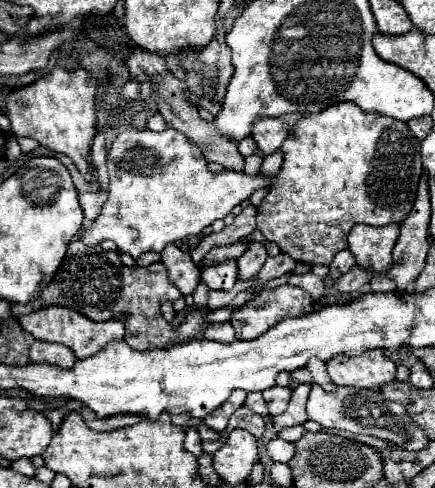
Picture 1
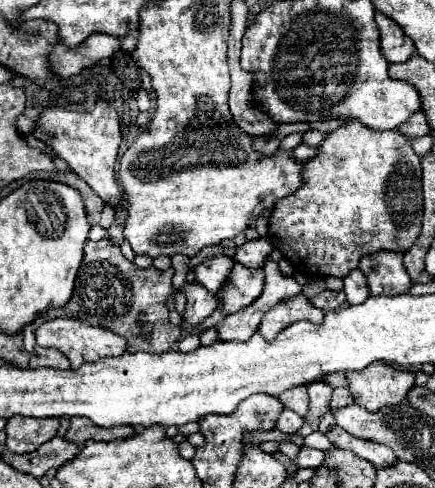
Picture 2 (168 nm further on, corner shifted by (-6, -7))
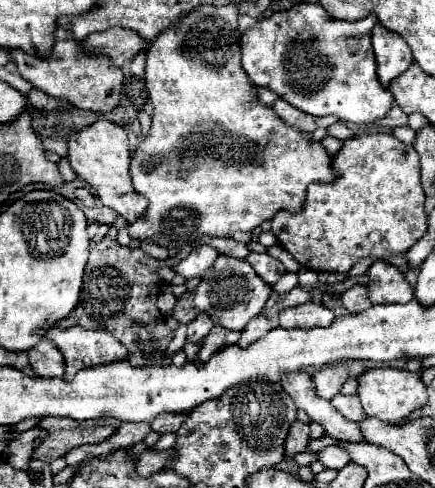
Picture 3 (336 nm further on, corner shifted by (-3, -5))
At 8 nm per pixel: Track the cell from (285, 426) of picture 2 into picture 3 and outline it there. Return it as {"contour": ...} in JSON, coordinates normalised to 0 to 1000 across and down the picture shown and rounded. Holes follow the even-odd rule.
{"contour":[[[678,863],[678,871],[669,871],[669,887],[660,891],[660,912],[655,912],[655,932],[660,941],[669,941],[683,928],[706,924],[715,895],[710,895],[710,871]]]}

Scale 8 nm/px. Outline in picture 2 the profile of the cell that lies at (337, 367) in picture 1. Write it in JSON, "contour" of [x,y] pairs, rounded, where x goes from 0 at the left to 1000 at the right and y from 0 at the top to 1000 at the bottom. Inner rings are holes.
{"contour":[[[851,744],[837,760],[795,760],[800,797],[814,822],[851,842],[869,834],[915,830],[952,793],[952,764],[938,756],[906,756],[892,744]]]}

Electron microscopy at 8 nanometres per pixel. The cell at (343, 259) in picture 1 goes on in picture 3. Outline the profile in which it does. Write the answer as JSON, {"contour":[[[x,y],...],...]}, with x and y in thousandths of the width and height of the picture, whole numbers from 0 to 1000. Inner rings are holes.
{"contour":[[[816,584],[807,592],[798,592],[789,605],[784,605],[784,617],[793,625],[793,633],[802,641],[830,641],[834,633],[848,633],[857,621],[848,613],[848,596],[839,584]]]}

